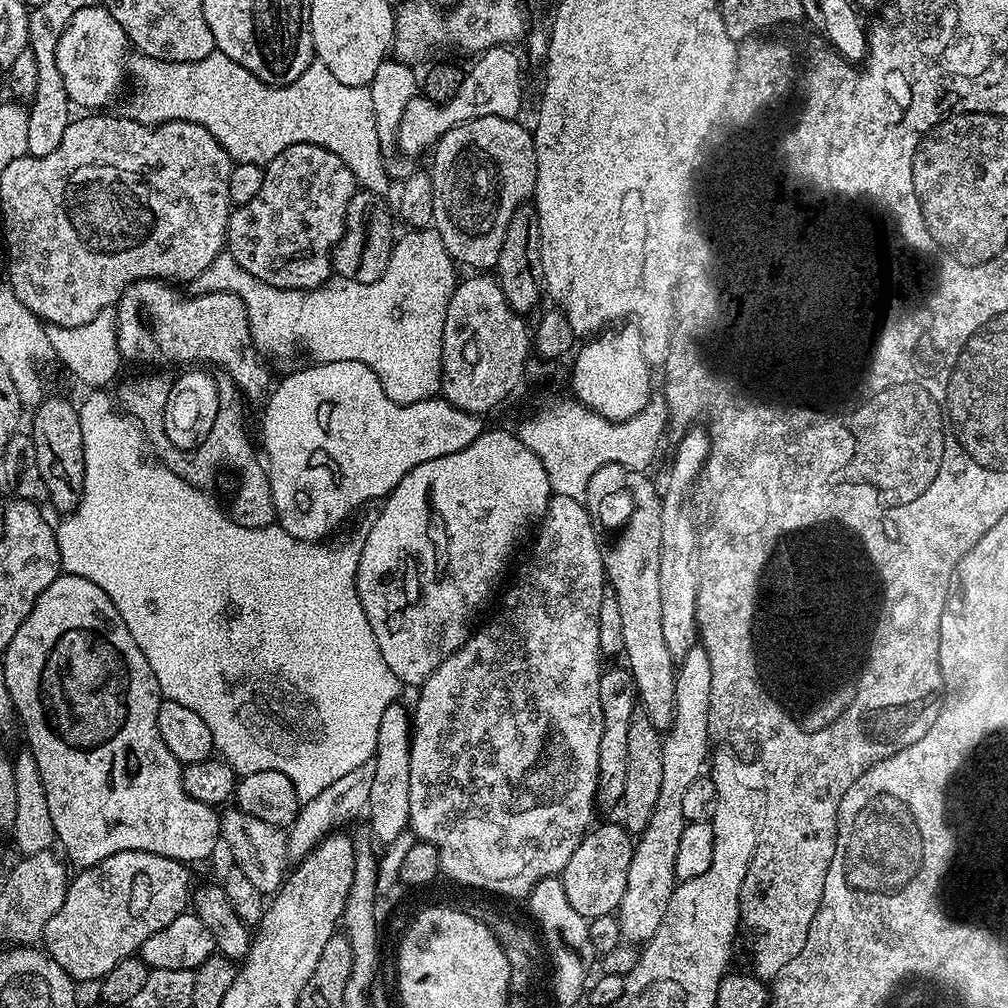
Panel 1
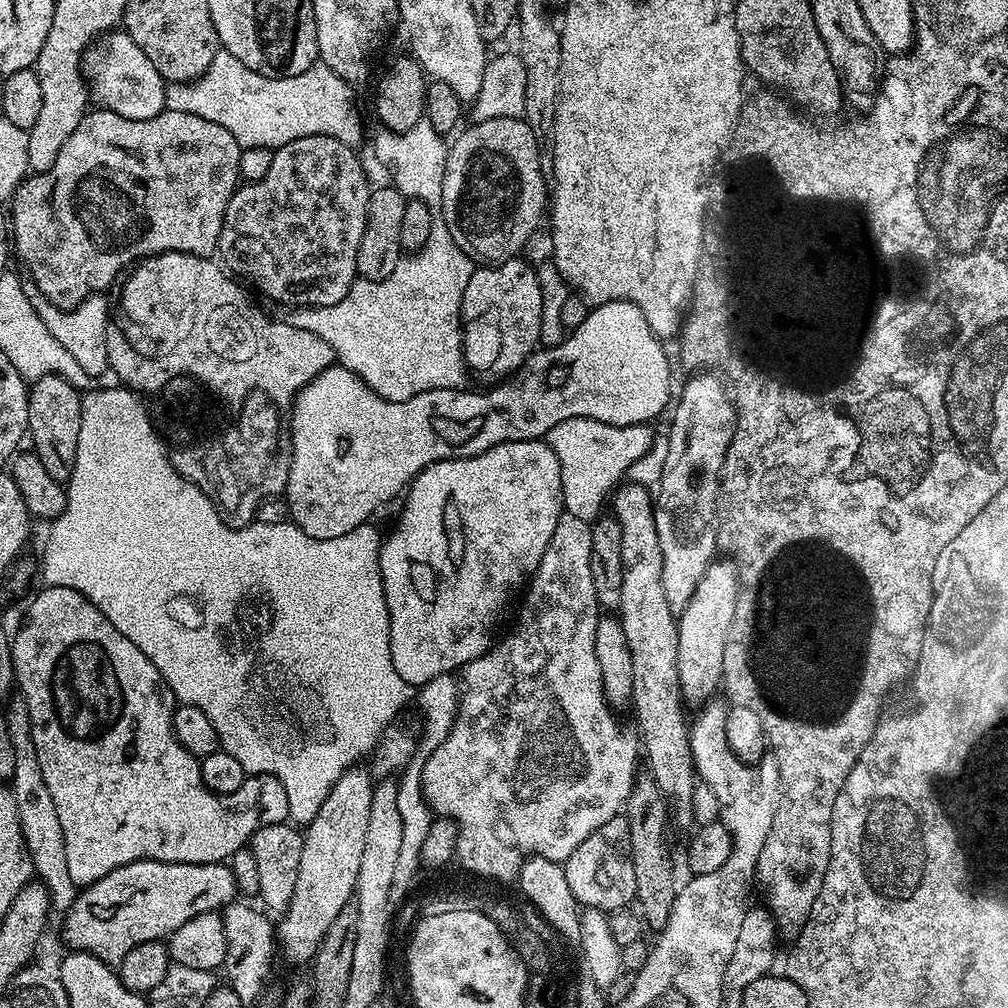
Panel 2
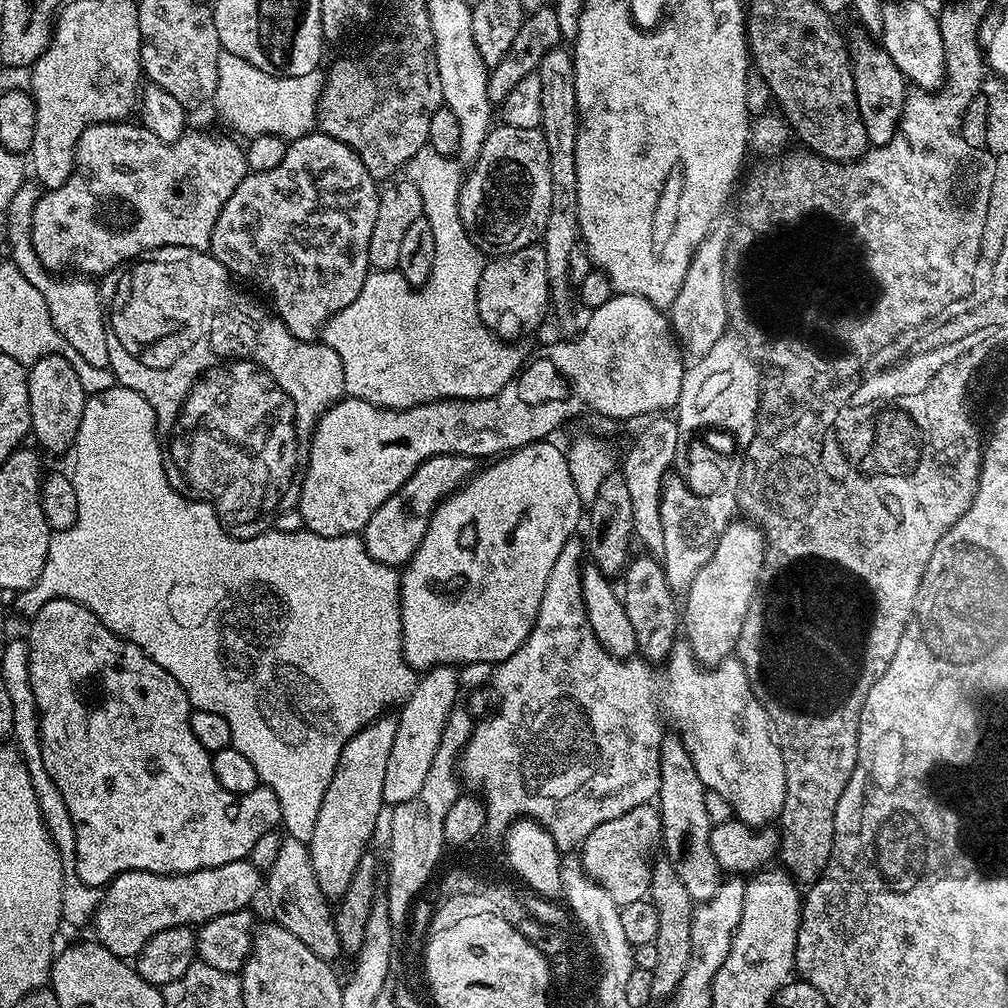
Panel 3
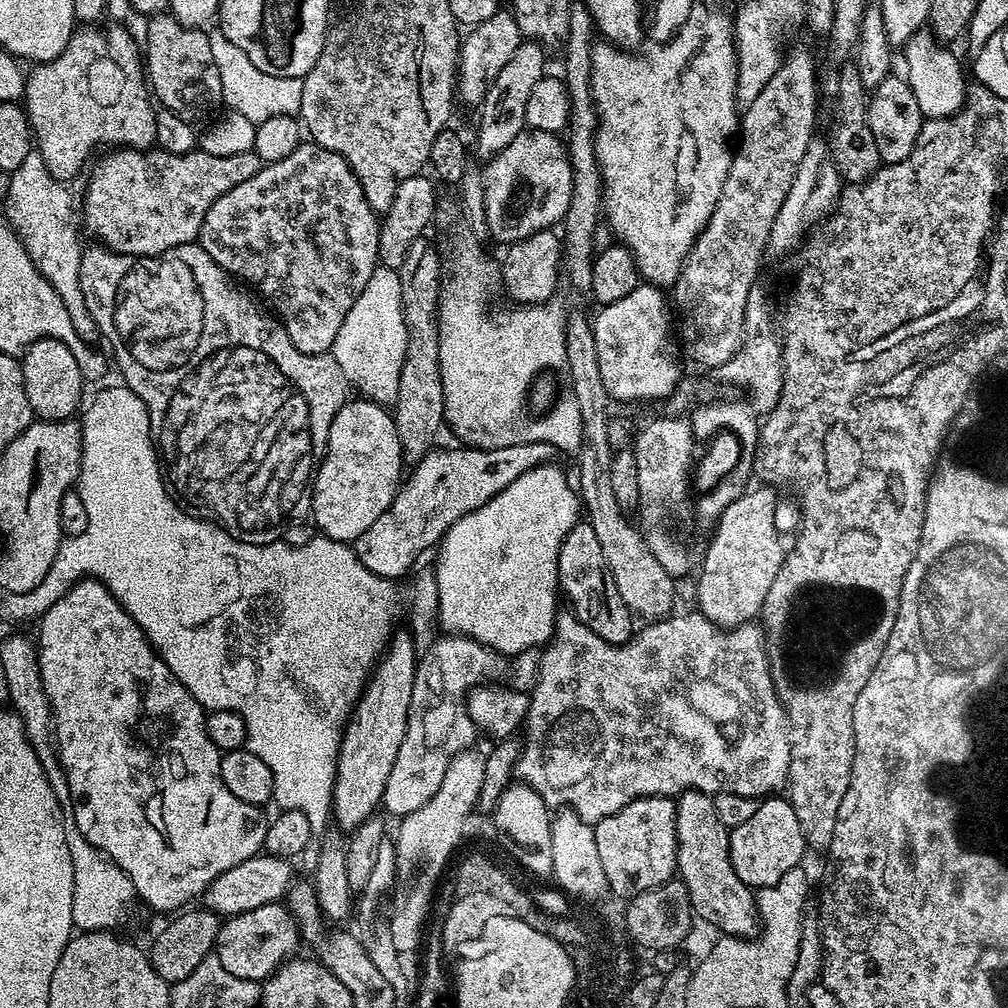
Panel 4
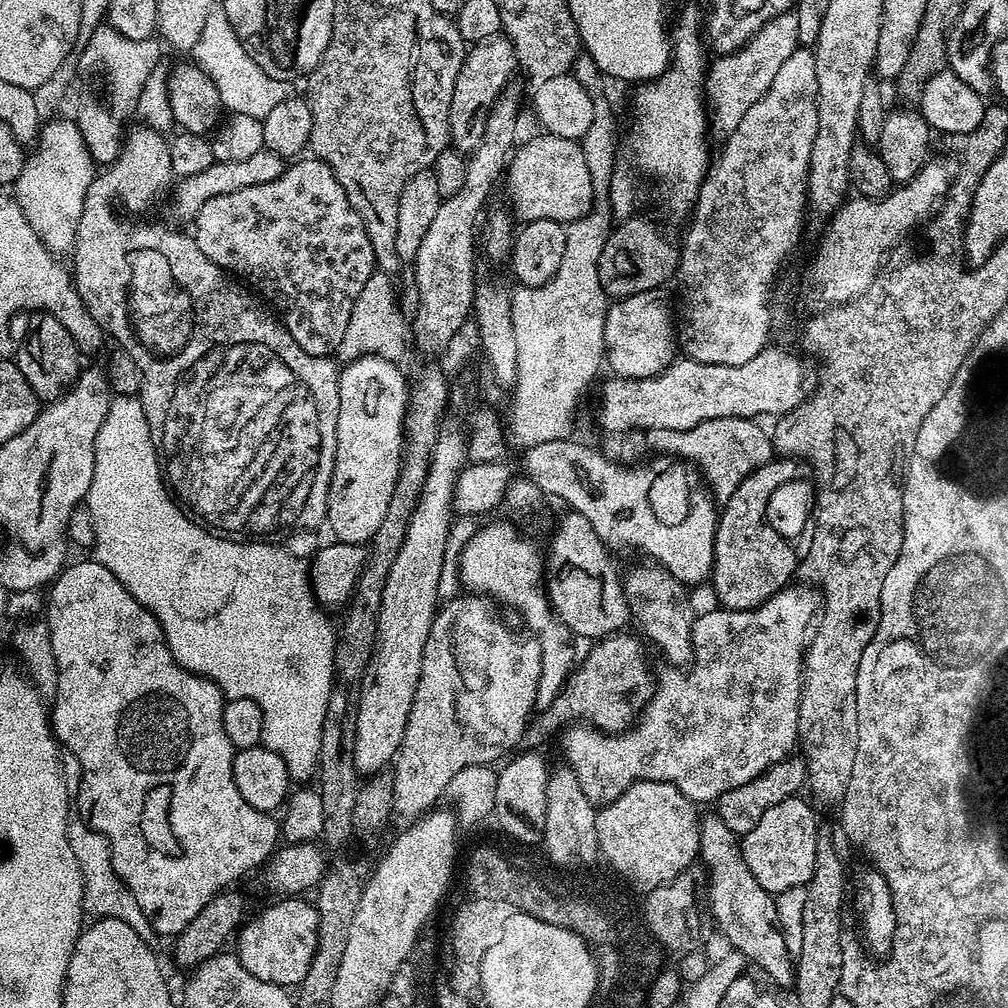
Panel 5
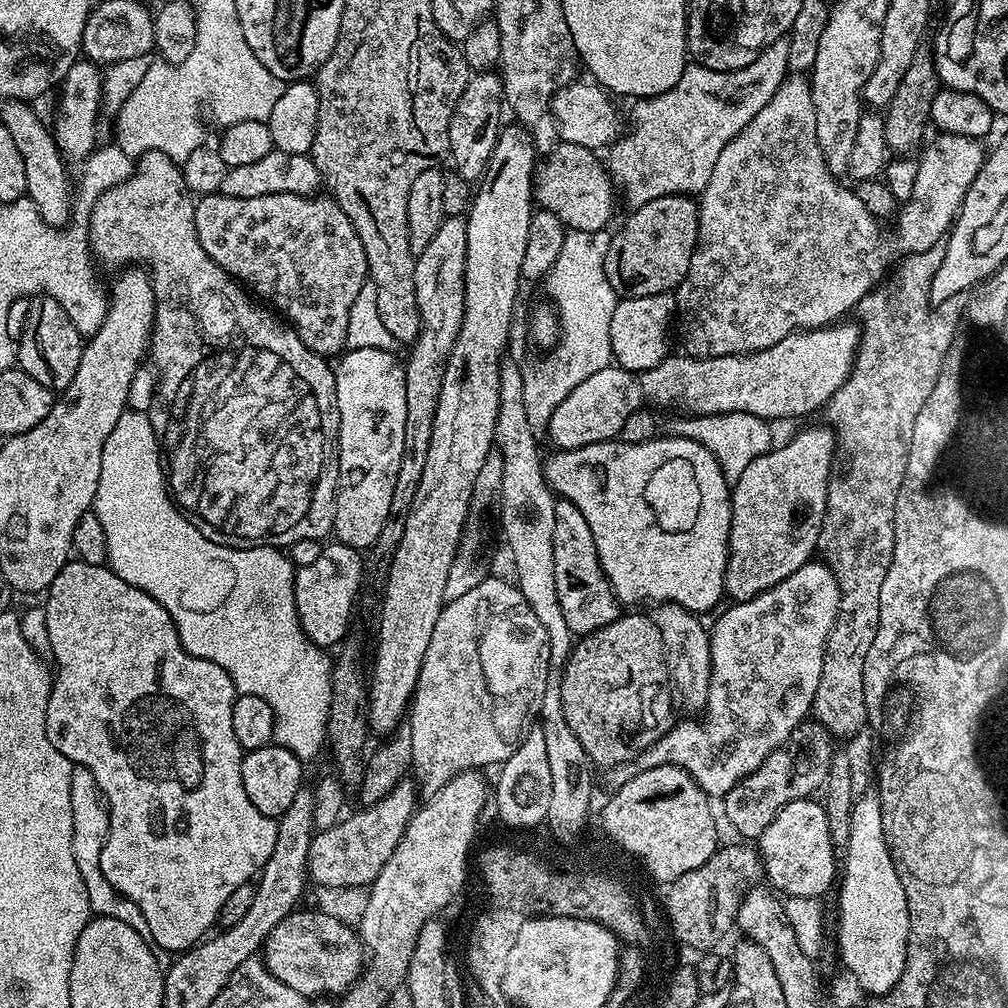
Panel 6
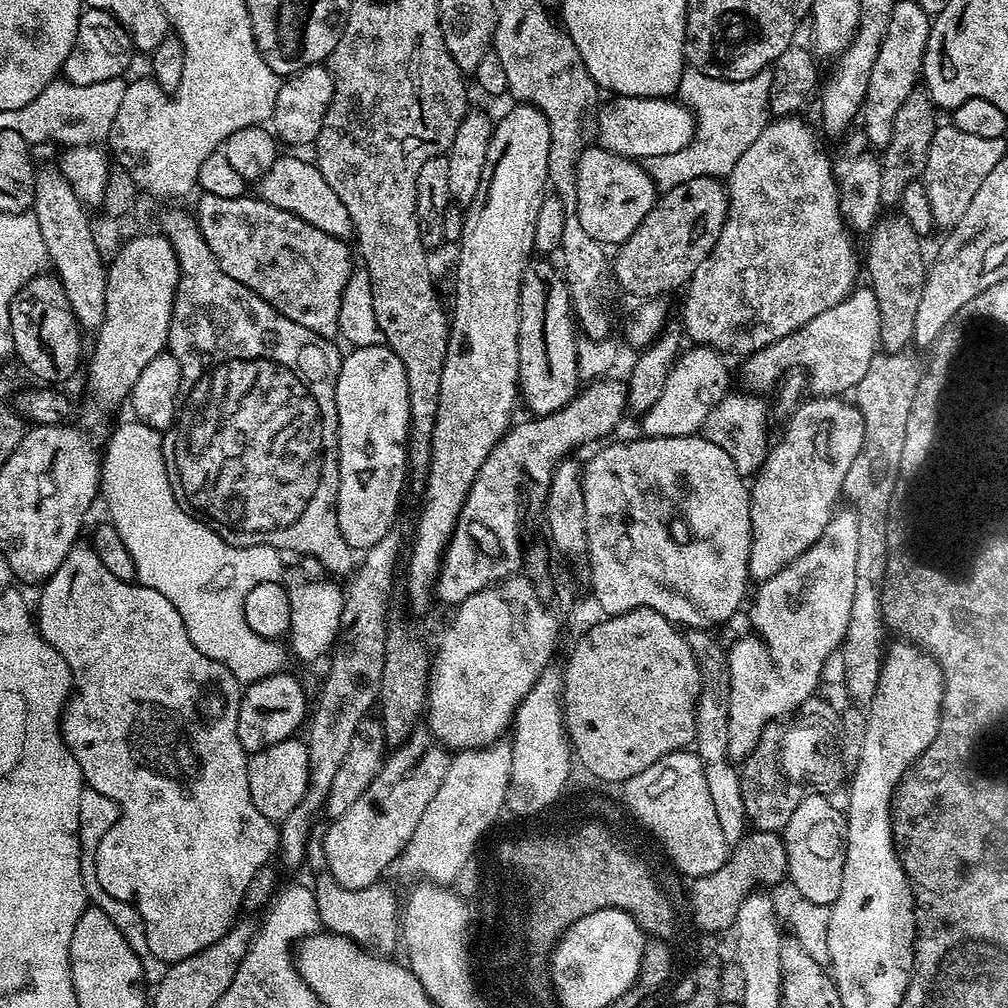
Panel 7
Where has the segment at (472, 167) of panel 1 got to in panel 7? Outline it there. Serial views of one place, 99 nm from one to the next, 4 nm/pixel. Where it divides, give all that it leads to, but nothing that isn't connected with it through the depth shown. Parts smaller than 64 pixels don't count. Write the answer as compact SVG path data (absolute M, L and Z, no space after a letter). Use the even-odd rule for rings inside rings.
M588 146L581 152L576 163L576 181L578 222L582 222L592 240L605 246L624 244L658 199L656 183L644 171L643 163L599 146Z

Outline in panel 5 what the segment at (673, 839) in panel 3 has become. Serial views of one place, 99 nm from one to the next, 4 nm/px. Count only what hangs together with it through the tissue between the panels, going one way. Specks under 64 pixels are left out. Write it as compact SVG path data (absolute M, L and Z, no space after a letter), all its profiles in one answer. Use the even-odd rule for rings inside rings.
M706 814L700 816L700 854L698 857L699 863L704 863L708 867L708 904L706 900L706 908L712 911L712 916L716 919L716 924L720 927L720 932L733 944L735 951L739 953L745 961L748 960L752 964L757 964L774 983L780 988L791 989L793 987L793 973L794 973L794 956L793 953L788 951L786 942L784 941L784 930L780 927L780 919L778 918L778 910L776 909L776 896L773 893L762 890L762 886L758 886L758 878L754 878L754 874L750 874L750 870L746 866L744 861L744 850L741 841L733 834L731 830L726 826L726 822L722 822L722 818L715 814Z

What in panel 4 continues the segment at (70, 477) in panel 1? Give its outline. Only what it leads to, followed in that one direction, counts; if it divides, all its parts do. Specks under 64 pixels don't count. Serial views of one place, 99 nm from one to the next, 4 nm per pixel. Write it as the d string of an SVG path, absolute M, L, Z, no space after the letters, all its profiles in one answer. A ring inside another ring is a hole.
M54 338L34 341L24 349L20 369L26 386L26 402L30 402L33 417L55 422L73 419L81 411L86 382L82 378L82 370L78 370L74 354L70 354L70 349L62 346L62 342Z

